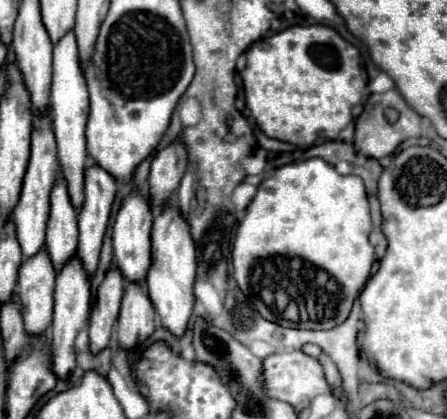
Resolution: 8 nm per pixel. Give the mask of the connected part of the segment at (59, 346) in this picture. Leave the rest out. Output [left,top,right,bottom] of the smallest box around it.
[53,256,91,378]

